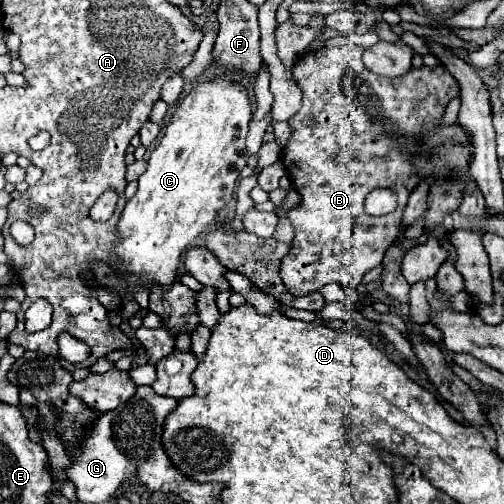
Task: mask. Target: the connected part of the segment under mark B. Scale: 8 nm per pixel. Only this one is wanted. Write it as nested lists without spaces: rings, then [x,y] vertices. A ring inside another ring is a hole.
[[[340,46],[340,48],[320,48],[318,52],[302,54],[292,74],[298,86],[304,92],[302,108],[296,116],[288,120],[292,136],[282,148],[282,164],[292,176],[294,188],[300,194],[300,204],[288,212],[288,220],[294,228],[294,240],[288,254],[280,262],[282,284],[294,296],[306,296],[320,290],[324,284],[338,282],[344,288],[356,288],[362,276],[378,266],[384,258],[384,252],[390,248],[398,236],[400,220],[408,196],[422,182],[434,186],[442,180],[456,180],[462,184],[462,190],[474,180],[468,172],[472,162],[472,140],[468,132],[458,124],[440,126],[448,102],[458,94],[456,80],[452,80],[446,66],[420,66],[402,76],[386,78],[378,76],[362,64],[360,46]],[[304,116],[314,116],[314,126],[304,126]],[[340,148],[354,148],[356,156],[350,162],[334,162],[334,156]],[[374,188],[390,188],[398,196],[398,208],[384,216],[370,216],[364,212],[364,198]]]

